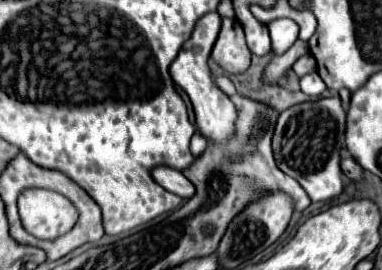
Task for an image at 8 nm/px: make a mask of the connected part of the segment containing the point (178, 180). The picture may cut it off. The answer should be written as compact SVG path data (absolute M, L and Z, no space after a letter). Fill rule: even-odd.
M171 167L161 169L159 183L161 183L167 191L171 191L171 193L183 197L183 199L189 199L189 197L195 193L195 187L185 179L185 175L183 175L181 171L177 171L177 169L171 169Z

